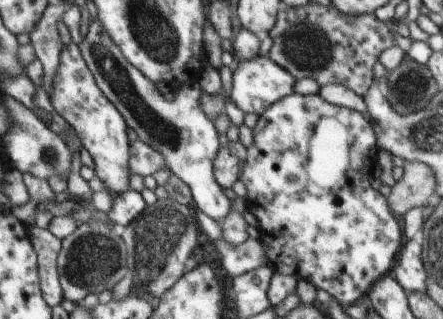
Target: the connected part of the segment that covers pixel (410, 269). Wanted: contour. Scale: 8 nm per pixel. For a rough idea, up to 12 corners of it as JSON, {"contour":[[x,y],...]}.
{"contour":[[403,245],[392,275],[407,295],[427,291],[422,246]]}

